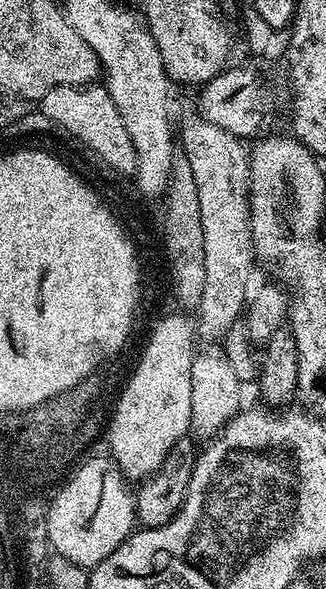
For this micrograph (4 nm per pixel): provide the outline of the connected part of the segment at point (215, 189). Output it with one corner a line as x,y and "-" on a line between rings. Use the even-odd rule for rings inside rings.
194,115
183,126
178,126
177,141
182,156
186,157
193,171
193,183
197,183
197,203
201,207
201,231
205,231
205,291
197,316
203,320
201,333
207,337
222,338
236,324
237,313
242,314
249,297
247,280
251,277
251,261
256,260
251,244
251,202
249,200
249,153
244,142
226,129
209,123
206,117

